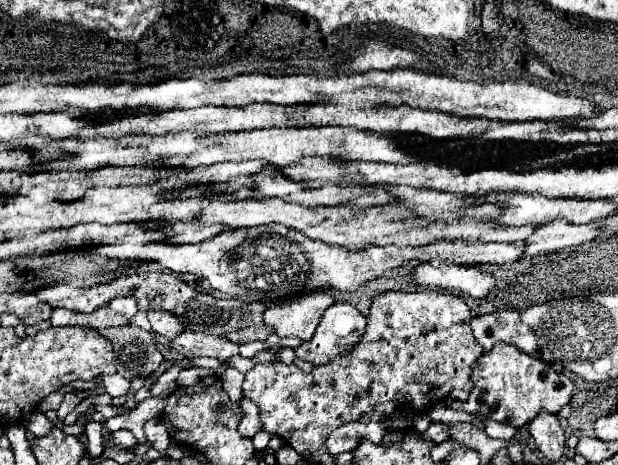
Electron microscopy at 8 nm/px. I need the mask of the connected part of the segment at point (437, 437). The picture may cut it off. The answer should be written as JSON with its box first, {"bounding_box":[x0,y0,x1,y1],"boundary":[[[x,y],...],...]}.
{"bounding_box":[410,422,450,442],"boundary":[[[434,422],[434,424],[430,424],[430,428],[422,434],[422,432],[416,432],[416,430],[410,430],[410,434],[416,434],[416,436],[420,436],[424,442],[442,442],[442,440],[446,440],[446,438],[450,438],[450,432],[448,432],[448,426],[446,424],[438,424],[438,422]]]}

